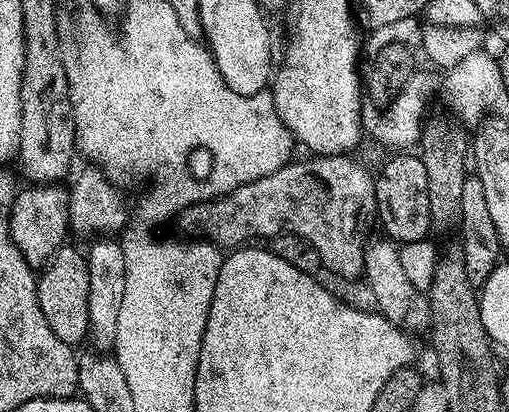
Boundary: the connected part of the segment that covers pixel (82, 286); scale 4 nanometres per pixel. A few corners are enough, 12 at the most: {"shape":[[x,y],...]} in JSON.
{"shape":[[66,243],[37,278],[47,327],[89,337],[84,252]]}

